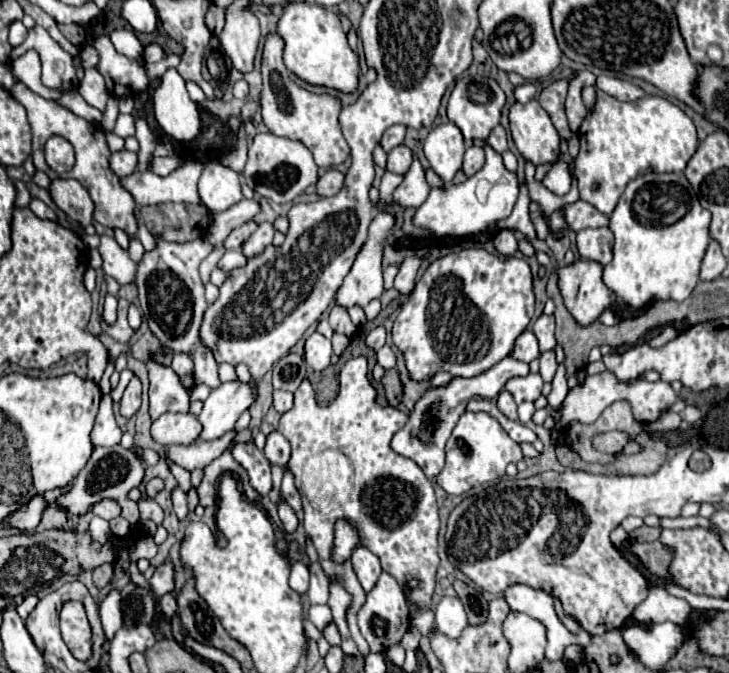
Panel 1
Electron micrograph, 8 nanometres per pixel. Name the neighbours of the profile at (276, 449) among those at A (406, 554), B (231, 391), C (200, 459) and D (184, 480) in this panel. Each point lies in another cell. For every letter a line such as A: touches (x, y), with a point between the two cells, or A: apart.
A: touches (289, 444)
B: apart
C: apart
D: apart

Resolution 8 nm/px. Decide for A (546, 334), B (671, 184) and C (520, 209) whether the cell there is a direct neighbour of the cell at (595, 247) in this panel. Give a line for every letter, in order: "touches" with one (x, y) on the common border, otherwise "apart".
A: apart
B: touches (613, 245)
C: apart

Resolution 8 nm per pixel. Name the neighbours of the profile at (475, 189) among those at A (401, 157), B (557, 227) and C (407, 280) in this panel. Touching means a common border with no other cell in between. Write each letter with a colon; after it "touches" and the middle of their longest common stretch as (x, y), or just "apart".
A: apart
B: apart
C: apart

